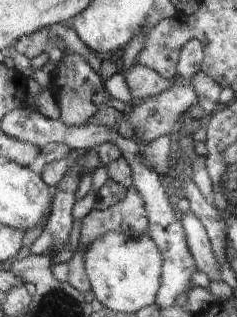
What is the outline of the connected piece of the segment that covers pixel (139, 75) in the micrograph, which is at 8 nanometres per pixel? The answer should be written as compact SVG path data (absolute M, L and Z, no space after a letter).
M134 64L126 70L125 68L121 70L134 103L162 93L173 82L173 79L163 78L159 73L142 64Z

